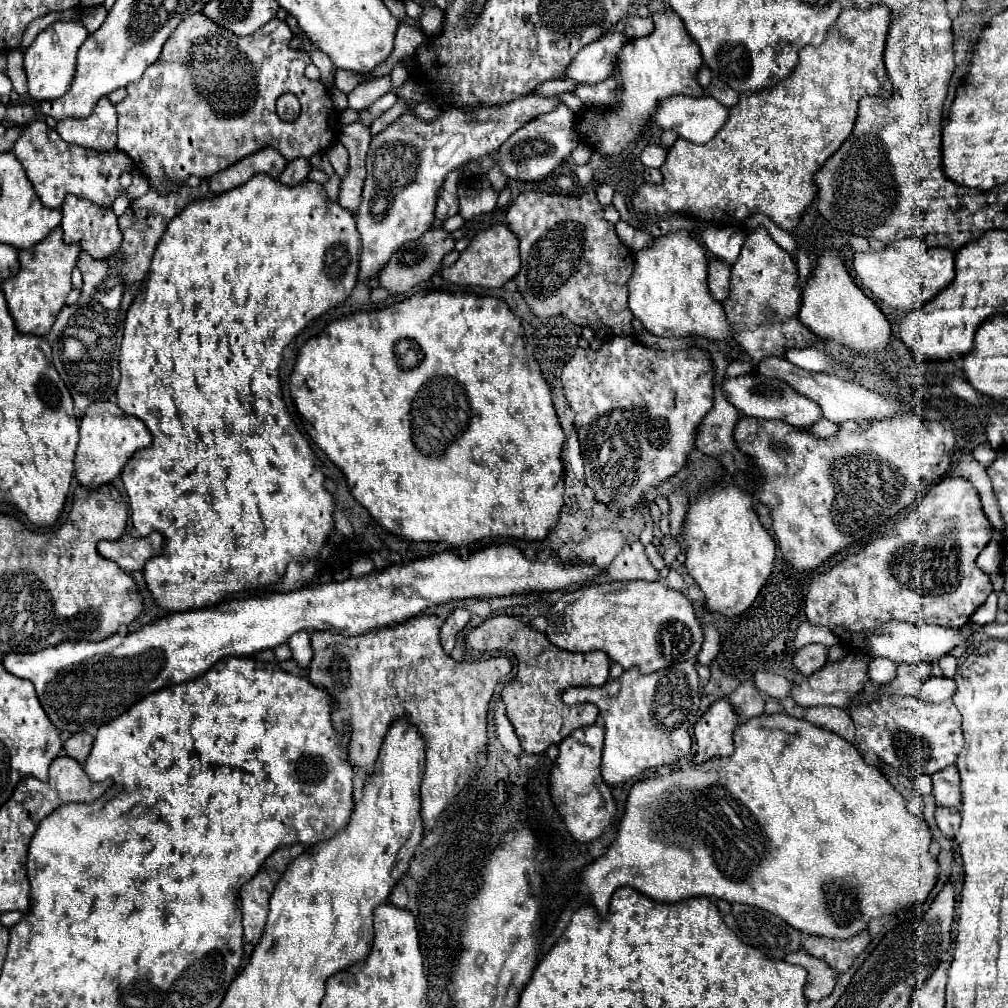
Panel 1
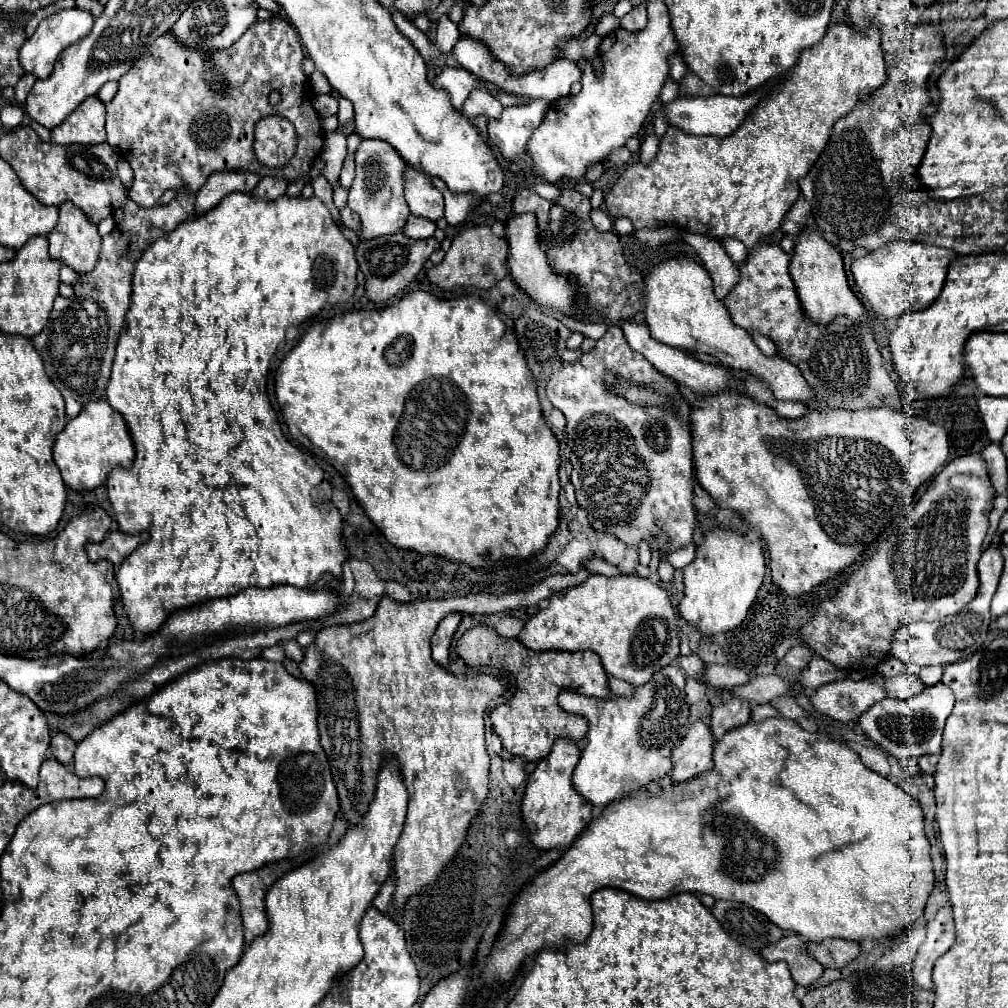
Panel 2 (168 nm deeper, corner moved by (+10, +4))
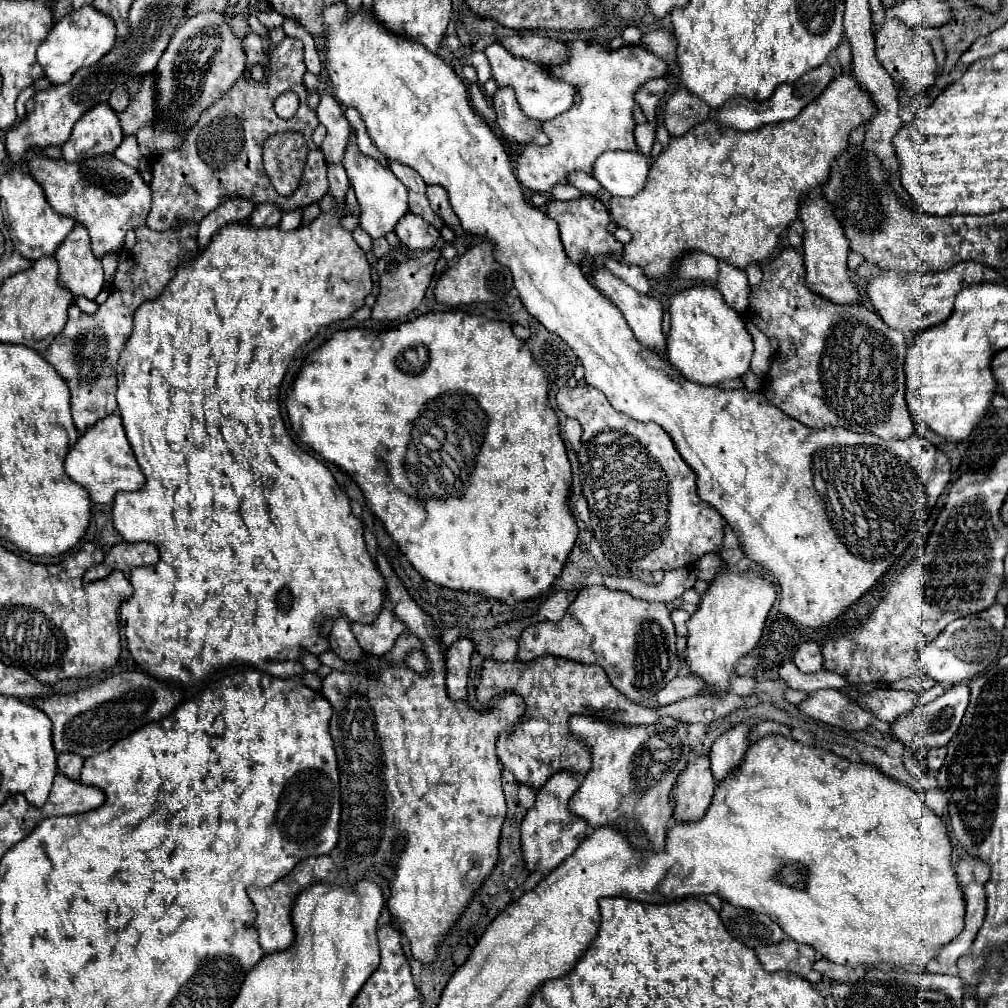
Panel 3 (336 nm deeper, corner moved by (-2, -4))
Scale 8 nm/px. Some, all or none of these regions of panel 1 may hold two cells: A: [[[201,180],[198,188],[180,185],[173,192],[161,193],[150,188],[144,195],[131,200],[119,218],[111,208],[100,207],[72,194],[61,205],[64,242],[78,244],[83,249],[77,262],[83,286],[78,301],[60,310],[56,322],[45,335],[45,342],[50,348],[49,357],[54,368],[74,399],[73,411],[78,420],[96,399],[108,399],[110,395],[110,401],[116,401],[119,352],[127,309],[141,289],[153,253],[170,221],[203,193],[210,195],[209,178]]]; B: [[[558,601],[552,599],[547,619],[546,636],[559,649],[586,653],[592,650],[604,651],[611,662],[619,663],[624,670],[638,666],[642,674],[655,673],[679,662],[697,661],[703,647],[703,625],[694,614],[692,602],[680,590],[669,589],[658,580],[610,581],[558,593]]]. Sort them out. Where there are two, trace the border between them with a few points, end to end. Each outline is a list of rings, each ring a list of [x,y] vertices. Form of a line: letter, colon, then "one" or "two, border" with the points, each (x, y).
A: two, border (119, 218), (118, 227), (122, 237), (114, 253), (109, 256), (95, 258), (83, 250)
B: one

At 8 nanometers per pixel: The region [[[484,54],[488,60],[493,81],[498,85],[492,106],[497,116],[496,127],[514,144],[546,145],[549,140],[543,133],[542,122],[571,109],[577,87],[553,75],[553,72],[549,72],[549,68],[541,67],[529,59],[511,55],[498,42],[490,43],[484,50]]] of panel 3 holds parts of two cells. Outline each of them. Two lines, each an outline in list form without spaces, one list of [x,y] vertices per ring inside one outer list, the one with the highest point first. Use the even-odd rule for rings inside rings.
[[[498,42],[490,43],[484,50],[484,54],[488,60],[493,81],[498,85],[498,88],[511,88],[513,90],[520,108],[529,119],[539,122],[548,121],[565,113],[574,105],[577,87],[553,75],[553,72],[549,72],[549,68],[541,67],[529,59],[511,55]]]
[[[498,88],[493,98],[496,112],[495,125],[501,134],[517,145],[543,146],[548,137],[543,133],[542,122],[529,119],[525,115],[511,88]]]

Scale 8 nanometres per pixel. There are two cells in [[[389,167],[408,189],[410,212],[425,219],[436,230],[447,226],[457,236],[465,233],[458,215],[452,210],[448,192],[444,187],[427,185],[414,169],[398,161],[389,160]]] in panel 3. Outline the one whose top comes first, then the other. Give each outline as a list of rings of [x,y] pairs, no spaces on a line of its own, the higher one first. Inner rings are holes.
[[[389,160],[389,167],[408,189],[409,211],[425,219],[436,230],[442,230],[445,227],[444,220],[432,210],[426,195],[427,183],[422,177],[414,169],[398,161]]]
[[[427,185],[426,195],[432,210],[438,213],[439,217],[442,217],[445,226],[452,229],[457,236],[464,234],[465,229],[463,229],[458,215],[452,210],[446,189],[441,187],[441,185]]]

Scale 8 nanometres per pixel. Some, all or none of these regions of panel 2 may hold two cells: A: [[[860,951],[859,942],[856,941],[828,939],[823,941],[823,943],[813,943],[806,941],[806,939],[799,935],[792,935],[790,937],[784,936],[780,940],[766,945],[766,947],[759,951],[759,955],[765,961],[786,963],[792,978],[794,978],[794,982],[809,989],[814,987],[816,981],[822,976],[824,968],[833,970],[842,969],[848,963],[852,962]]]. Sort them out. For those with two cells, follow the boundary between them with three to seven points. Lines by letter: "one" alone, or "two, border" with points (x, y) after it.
A: two, border (807, 941), (807, 952), (825, 967)

